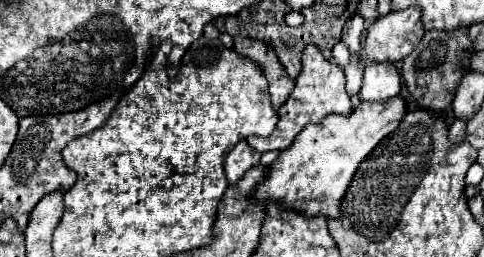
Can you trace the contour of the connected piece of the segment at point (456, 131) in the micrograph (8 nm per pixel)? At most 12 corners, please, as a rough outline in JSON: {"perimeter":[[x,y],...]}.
{"perimeter":[[454,119],[450,139],[454,143],[466,139],[466,121]]}

